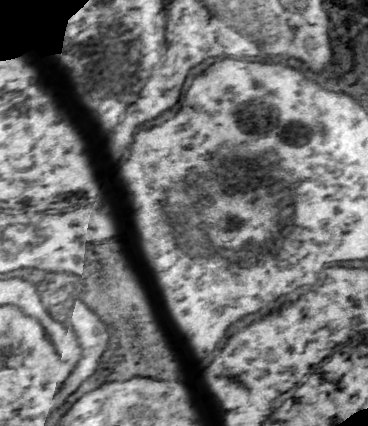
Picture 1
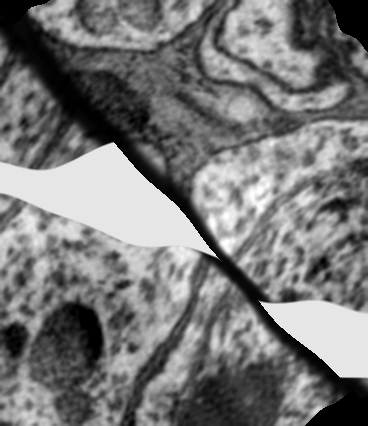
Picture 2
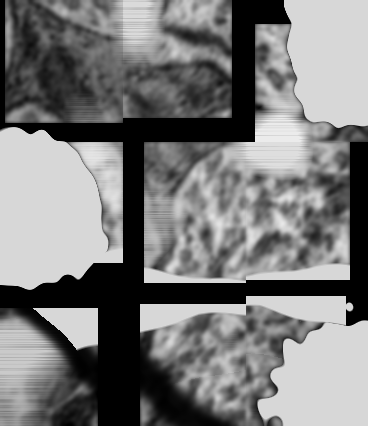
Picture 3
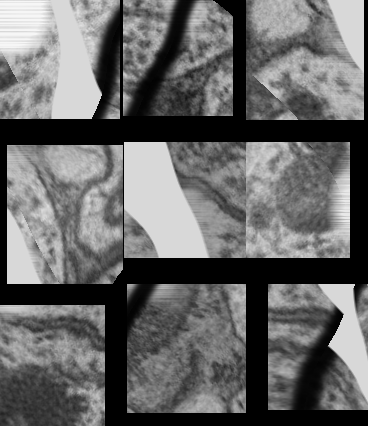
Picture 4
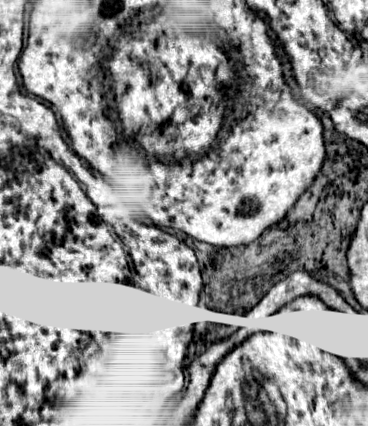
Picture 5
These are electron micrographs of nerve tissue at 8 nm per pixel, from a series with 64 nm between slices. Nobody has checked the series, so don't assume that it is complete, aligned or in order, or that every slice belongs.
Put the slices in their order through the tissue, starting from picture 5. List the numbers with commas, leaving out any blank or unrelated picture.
5, 1, 3, 2, 4

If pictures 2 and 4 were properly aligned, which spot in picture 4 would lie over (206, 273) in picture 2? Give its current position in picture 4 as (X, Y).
(308, 327)

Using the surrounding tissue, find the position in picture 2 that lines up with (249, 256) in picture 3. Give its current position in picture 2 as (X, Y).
(307, 224)

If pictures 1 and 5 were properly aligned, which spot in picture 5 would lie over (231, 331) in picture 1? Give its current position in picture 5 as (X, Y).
(292, 99)

